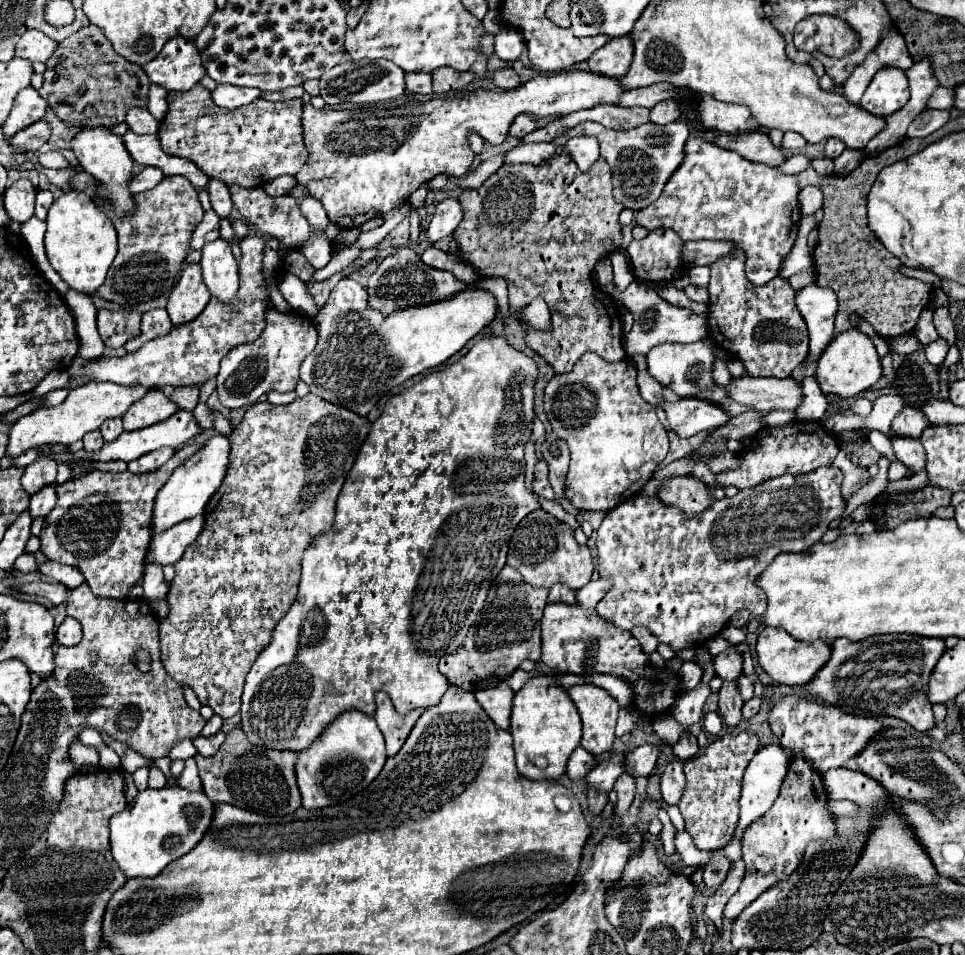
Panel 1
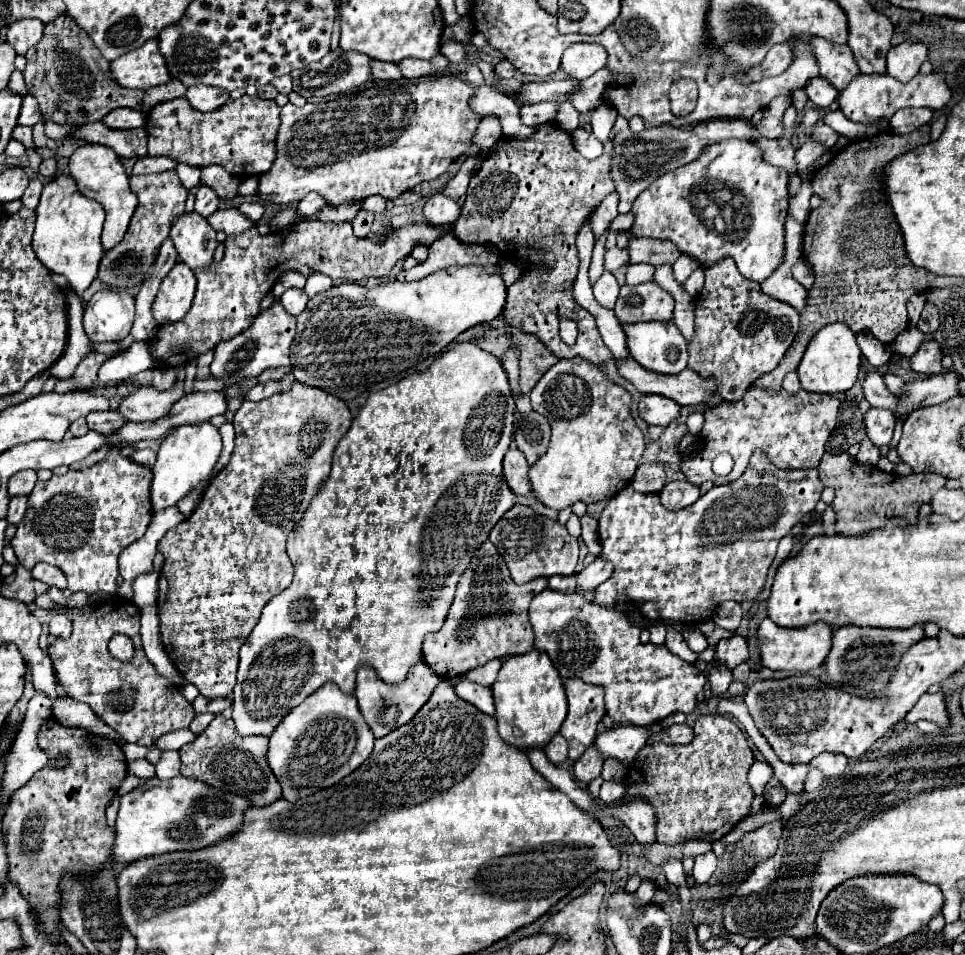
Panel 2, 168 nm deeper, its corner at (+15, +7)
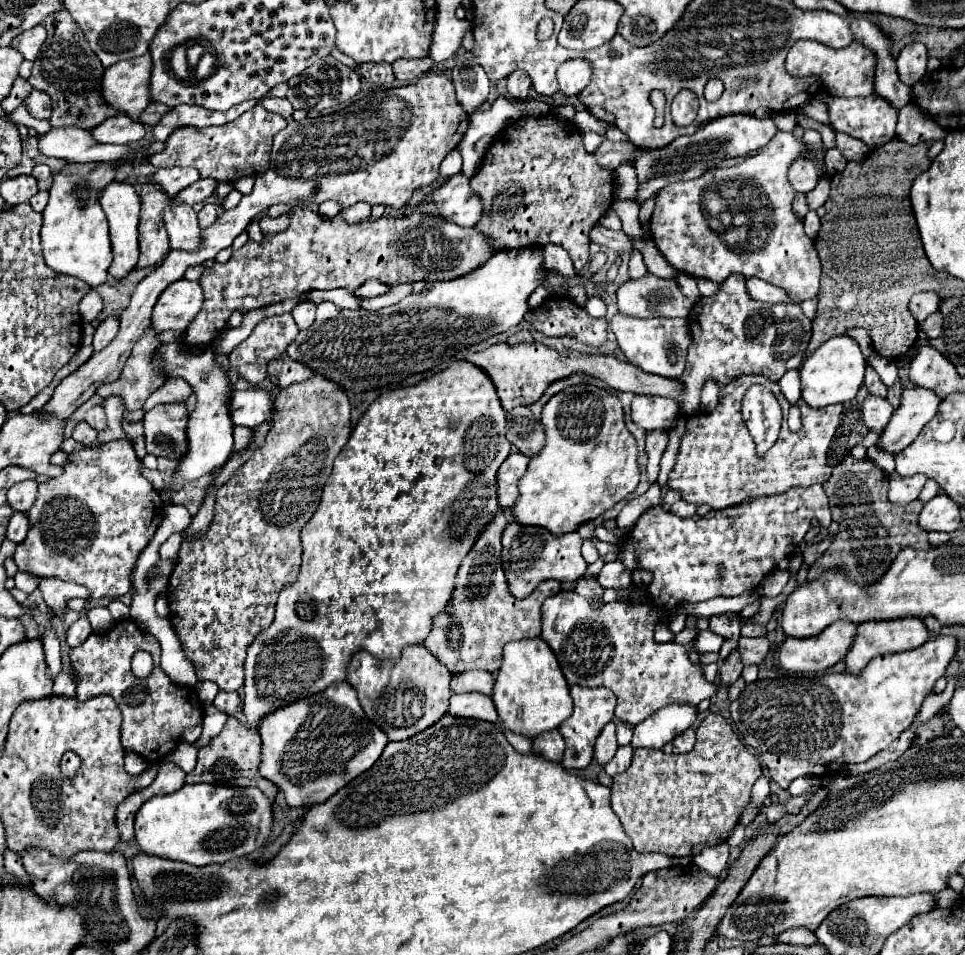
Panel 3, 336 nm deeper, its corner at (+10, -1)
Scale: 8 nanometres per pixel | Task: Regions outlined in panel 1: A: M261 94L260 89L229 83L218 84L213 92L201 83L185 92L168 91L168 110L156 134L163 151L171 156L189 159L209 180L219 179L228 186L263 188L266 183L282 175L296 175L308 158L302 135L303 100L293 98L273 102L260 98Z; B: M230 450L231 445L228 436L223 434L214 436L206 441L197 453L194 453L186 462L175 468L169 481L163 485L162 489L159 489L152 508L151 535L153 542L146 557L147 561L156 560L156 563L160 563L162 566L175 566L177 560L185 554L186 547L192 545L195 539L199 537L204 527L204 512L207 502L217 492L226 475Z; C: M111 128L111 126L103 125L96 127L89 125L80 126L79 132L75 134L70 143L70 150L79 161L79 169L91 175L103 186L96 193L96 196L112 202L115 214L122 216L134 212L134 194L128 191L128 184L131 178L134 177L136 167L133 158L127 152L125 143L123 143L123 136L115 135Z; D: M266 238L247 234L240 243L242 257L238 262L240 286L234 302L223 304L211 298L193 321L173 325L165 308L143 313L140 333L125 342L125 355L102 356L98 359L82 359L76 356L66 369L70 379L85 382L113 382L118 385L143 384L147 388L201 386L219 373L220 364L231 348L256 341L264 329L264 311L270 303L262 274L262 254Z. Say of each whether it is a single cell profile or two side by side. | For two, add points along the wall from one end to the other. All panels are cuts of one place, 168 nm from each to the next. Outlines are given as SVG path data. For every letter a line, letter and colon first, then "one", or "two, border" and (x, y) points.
A: two, border (212, 92), (212, 100), (218, 106), (225, 109), (243, 106), (259, 98)
B: two, border (203, 514), (200, 513), (177, 522), (153, 539)
C: one
D: two, border (174, 325), (163, 336), (152, 338), (136, 350), (128, 352)

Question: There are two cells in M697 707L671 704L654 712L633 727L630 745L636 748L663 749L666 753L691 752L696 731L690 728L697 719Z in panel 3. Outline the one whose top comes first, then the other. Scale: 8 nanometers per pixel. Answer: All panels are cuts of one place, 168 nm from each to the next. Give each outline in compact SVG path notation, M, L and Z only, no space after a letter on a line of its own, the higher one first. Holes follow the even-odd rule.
M671 704L654 712L633 727L630 745L636 748L662 749L675 736L685 732L697 719L697 707L688 704Z
M688 728L682 734L675 736L671 742L663 746L666 753L687 753L691 752L696 742L696 731L693 728Z

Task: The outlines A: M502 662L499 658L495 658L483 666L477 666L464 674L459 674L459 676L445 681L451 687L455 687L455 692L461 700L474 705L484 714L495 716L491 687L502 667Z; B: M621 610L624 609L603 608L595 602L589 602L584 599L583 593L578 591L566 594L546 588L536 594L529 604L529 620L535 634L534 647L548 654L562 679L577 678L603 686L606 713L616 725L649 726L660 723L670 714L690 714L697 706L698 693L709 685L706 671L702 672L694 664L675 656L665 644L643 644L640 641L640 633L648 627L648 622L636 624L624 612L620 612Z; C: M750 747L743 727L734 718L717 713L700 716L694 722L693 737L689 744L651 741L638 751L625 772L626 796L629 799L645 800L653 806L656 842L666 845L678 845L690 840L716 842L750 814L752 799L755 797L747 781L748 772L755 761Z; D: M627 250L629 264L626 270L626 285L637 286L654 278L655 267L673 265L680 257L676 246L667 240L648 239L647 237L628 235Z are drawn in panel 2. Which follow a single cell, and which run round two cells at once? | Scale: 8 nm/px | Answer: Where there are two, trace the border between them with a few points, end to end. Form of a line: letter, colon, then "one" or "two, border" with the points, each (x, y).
A: two, border (455, 687), (463, 679), (490, 687)
B: one
C: one
D: two, border (629, 263), (646, 262), (655, 266)

